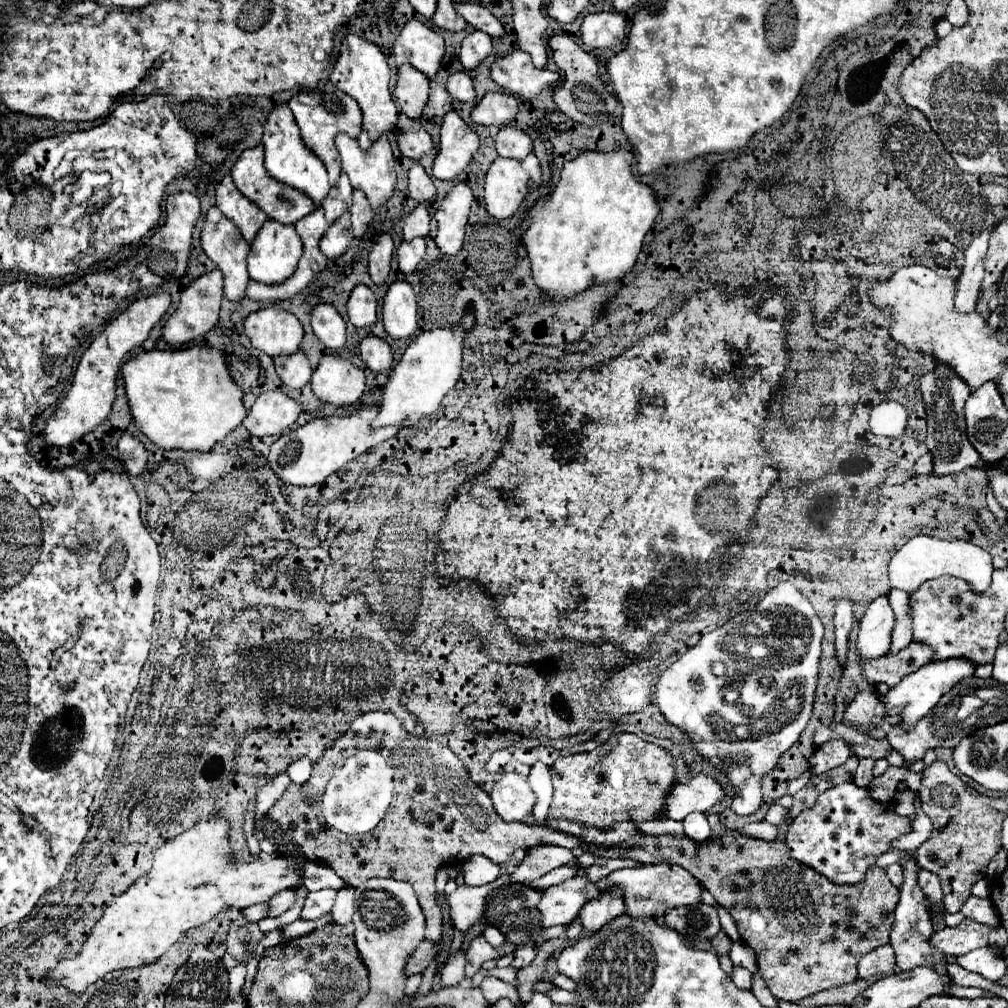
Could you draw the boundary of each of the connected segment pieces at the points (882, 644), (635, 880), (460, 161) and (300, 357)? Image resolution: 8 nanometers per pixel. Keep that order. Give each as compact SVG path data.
M887 595L877 597L865 611L859 621L859 637L857 649L861 661L867 657L881 657L887 653L891 645L891 633L895 627L895 615L889 605Z
M661 863L661 865L643 865L643 867L633 867L633 869L619 869L597 883L599 889L607 889L611 885L623 885L627 913L635 919L661 917L667 913L667 909L701 903L699 881L695 877L691 877L679 865L663 865Z
M445 113L441 125L441 143L433 161L433 175L443 181L457 179L477 149L477 133L457 113Z
M303 351L287 357L273 357L273 363L277 375L289 389L301 389L311 379L311 365Z

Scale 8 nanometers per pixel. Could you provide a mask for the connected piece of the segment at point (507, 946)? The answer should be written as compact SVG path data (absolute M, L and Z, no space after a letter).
M483 935L475 937L467 949L467 967L465 967L465 973L467 973L467 979L471 979L485 961L491 961L491 959L499 959L499 957L505 957L505 955L511 955L515 951L515 945L505 941L501 947L493 947Z

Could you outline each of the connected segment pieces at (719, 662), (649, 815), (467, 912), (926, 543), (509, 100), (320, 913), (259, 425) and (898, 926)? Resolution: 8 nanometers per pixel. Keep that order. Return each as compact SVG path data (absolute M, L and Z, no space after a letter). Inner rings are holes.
M791 583L773 587L753 609L729 619L715 631L705 633L695 647L665 669L655 685L657 705L669 725L679 727L693 743L693 749L715 769L727 775L735 789L731 809L737 815L751 815L761 805L761 783L777 767L783 753L797 743L813 713L813 699L819 677L823 625L807 597Z
M621 733L603 747L591 753L577 753L577 755L561 755L555 765L551 767L551 781L553 781L553 801L549 807L549 819L571 819L585 825L595 827L611 827L615 821L645 821L645 819L659 819L659 811L663 809L665 797L673 787L675 763L669 753L653 743L647 743L631 733Z
M509 874L498 877L495 881L483 885L483 887L467 887L459 885L449 897L449 913L459 931L467 931L471 925L477 923L477 919L483 915L483 901L490 892L509 884Z
M925 535L909 539L889 561L891 587L901 589L905 593L913 593L919 587L919 583L937 579L941 575L959 577L971 585L971 591L983 593L991 585L991 573L993 573L991 555L985 549L969 541L943 541L943 539L925 537Z
M489 91L471 109L471 119L477 125L505 125L517 115L517 99L503 91Z
M321 889L317 893L309 893L305 899L305 907L301 913L301 919L311 919L311 921L319 921L321 917L325 917L335 901L337 889Z
M273 389L261 393L255 399L251 411L243 419L243 425L255 437L281 435L299 419L301 411L301 405L293 397L281 389Z
M911 853L905 855L905 859L901 861L901 867L903 867L903 885L899 887L901 891L901 899L897 903L897 909L895 909L895 923L893 923L893 929L891 929L891 945L895 949L895 957L897 957L897 967L901 971L911 971L913 967L917 965L927 965L927 967L935 967L935 971L939 973L947 973L945 969L945 955L939 953L933 945L929 945L929 939L931 939L931 921L927 919L927 909L925 909L925 895L923 891L919 889L917 885L917 873L919 873L919 865L917 861L913 859Z

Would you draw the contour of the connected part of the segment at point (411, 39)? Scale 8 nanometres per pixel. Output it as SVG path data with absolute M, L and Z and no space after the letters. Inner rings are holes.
M409 19L395 39L393 53L397 67L409 63L427 77L435 77L441 67L445 45L435 29L419 19Z

